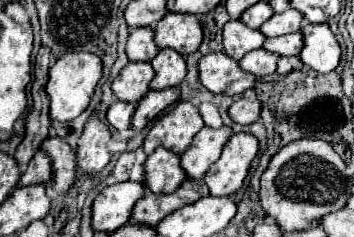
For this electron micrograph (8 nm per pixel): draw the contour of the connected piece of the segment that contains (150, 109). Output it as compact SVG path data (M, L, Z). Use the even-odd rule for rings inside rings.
M166 88L166 90L150 90L142 102L138 102L134 114L132 114L132 130L140 132L150 120L154 120L164 108L174 104L178 100L178 88Z

